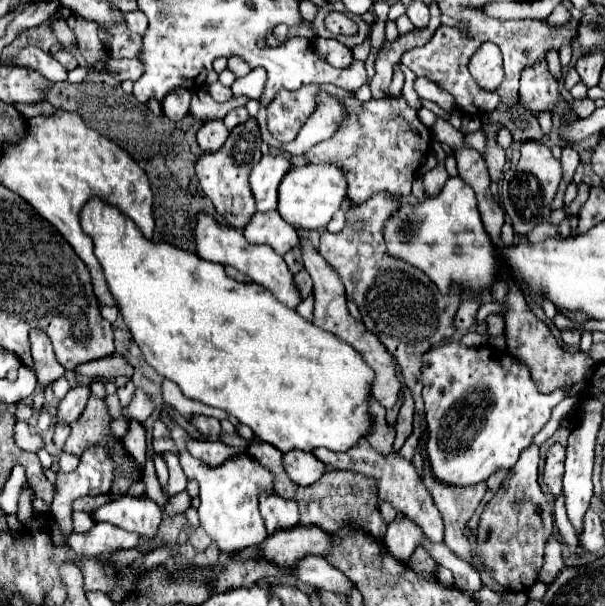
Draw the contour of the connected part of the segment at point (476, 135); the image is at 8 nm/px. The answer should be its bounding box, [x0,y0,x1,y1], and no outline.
[465,130,487,152]

